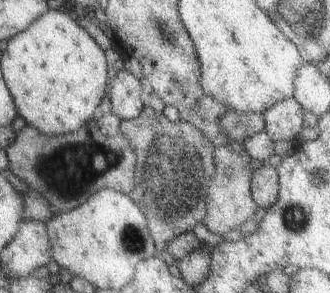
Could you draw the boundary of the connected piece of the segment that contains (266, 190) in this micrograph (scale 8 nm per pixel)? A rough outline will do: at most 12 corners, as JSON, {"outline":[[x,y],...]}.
{"outline":[[263,163],[252,171],[250,193],[265,210],[278,193],[276,169]]}

